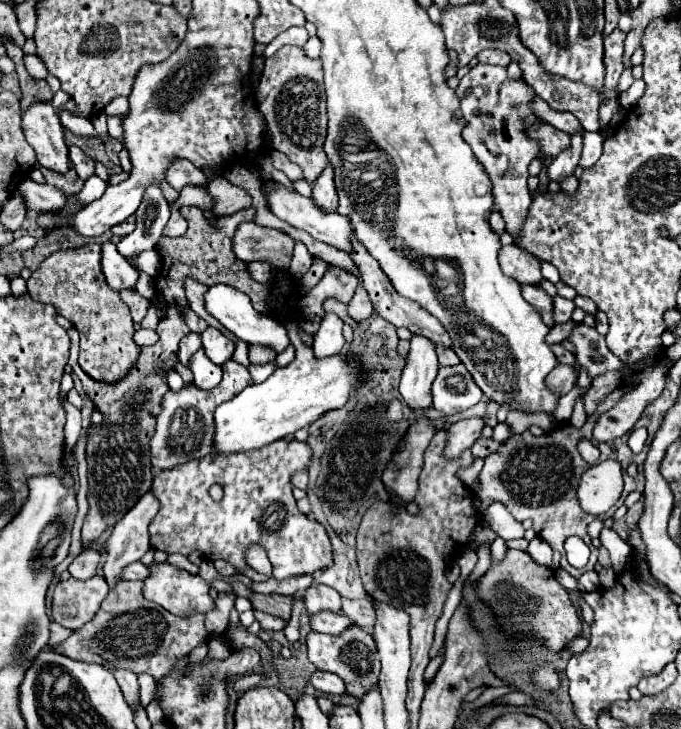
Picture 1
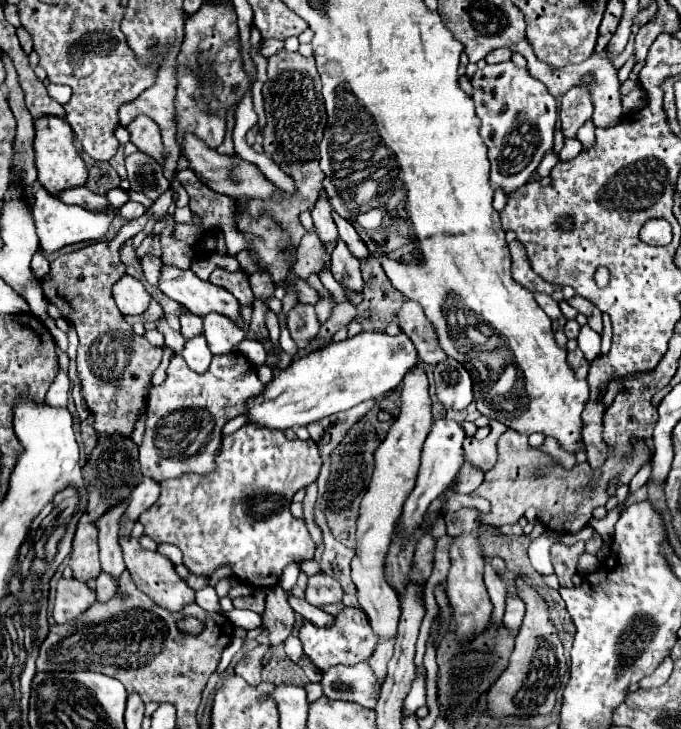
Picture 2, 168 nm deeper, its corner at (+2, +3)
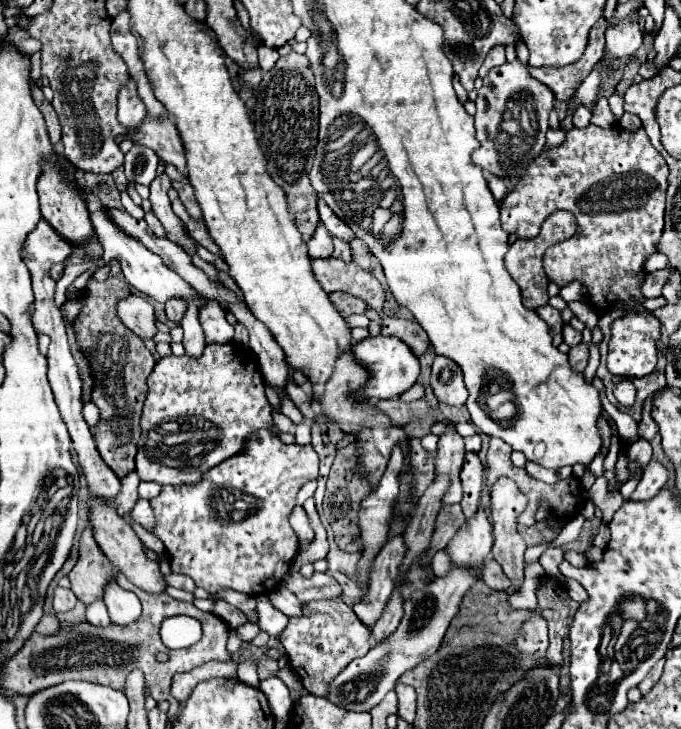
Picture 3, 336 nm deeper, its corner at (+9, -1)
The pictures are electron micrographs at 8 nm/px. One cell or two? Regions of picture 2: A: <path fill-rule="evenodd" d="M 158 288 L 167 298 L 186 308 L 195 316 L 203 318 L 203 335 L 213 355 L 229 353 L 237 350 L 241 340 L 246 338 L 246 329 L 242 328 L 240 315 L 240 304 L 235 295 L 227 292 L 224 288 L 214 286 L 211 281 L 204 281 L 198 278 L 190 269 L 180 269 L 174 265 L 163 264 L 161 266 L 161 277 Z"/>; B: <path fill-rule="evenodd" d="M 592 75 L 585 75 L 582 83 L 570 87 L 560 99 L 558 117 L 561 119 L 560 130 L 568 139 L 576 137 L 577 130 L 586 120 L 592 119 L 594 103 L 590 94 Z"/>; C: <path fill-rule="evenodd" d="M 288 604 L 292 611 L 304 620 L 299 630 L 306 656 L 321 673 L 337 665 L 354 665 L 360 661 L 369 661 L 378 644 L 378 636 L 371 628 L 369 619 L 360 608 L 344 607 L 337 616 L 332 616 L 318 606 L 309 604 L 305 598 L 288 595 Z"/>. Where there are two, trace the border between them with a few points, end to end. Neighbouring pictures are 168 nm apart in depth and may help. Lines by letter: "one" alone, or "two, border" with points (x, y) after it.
A: two, border (203, 318), (209, 312), (215, 311), (230, 317), (241, 326)
B: one
C: two, border (334, 616), (334, 619), (324, 626), (318, 626), (309, 619), (305, 620)

